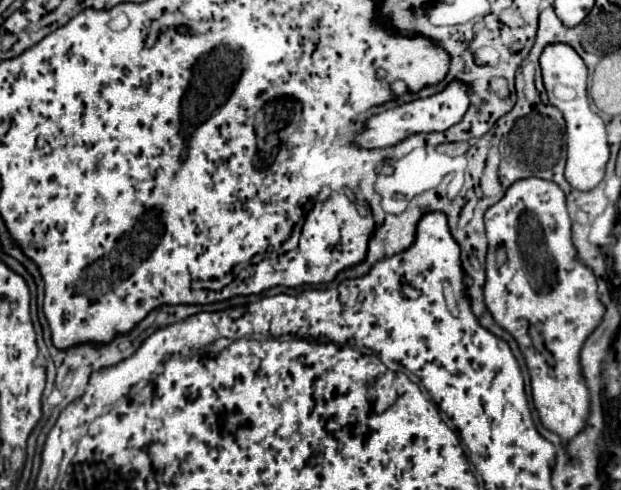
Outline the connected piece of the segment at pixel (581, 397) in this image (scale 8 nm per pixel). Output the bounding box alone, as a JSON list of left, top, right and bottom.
[484,178,604,440]

